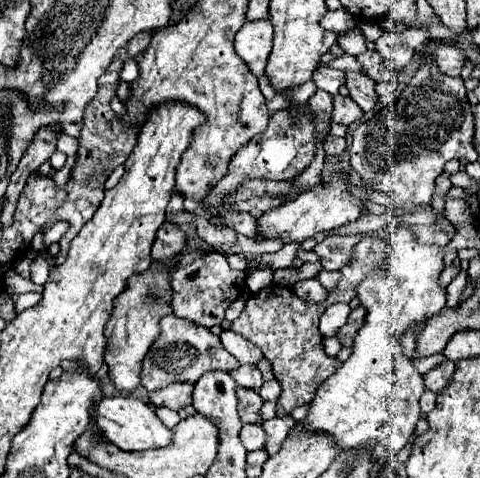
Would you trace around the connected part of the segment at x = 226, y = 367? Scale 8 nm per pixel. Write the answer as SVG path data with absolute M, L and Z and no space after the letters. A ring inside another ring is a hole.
M168 314L160 320L160 336L154 340L154 344L150 346L150 350L142 360L140 378L142 378L142 386L150 392L150 390L166 388L168 384L174 382L194 384L208 370L222 370L230 374L238 370L238 366L240 362L230 352L226 352L220 338L212 334L206 326Z

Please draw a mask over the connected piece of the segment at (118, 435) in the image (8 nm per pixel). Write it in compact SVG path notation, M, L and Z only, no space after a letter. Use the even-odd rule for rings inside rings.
M104 398L98 406L98 426L104 432L106 440L116 444L120 450L126 452L138 452L138 450L150 450L150 448L164 448L172 442L172 428L168 428L158 416L156 410L138 400L138 398Z

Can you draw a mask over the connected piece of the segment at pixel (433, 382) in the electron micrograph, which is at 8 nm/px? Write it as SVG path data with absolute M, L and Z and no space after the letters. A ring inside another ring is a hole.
M446 360L446 362L438 364L436 368L432 368L428 374L424 374L424 382L426 382L428 390L442 392L450 384L454 370L456 370L456 364L450 362L450 360Z

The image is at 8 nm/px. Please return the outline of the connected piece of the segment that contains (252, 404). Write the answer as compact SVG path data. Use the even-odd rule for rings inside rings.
M238 388L238 414L240 414L242 422L246 422L246 424L262 422L262 418L260 418L262 404L264 404L262 396L256 390Z

